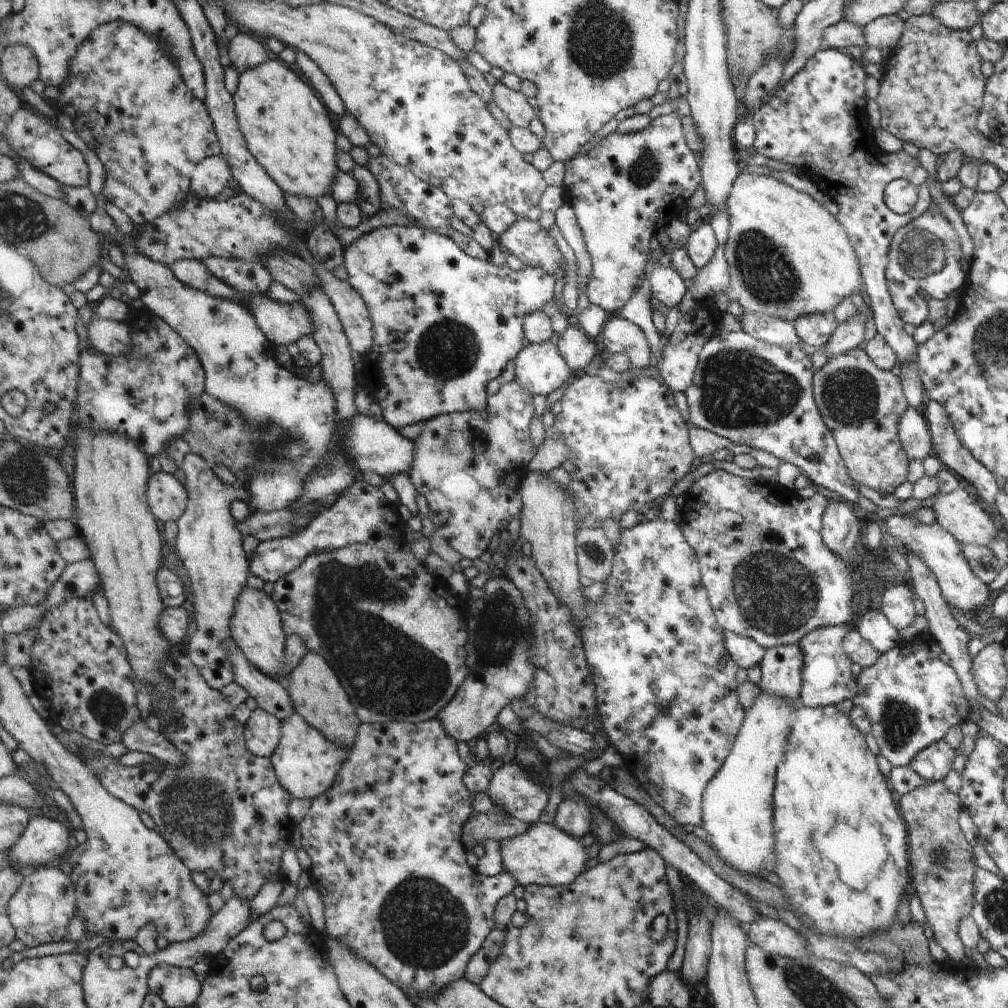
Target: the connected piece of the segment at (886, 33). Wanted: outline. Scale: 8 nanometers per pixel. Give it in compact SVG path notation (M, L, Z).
M883 15L861 28L866 47L877 47L891 51L899 40L902 20L897 15Z

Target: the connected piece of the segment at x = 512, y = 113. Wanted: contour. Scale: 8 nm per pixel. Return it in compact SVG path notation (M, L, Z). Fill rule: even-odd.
M499 81L494 86L494 102L515 127L530 128L537 118L537 108L527 102L523 92L511 90Z

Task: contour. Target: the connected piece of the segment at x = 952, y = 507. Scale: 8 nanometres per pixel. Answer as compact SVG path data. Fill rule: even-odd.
M963 489L948 494L941 494L938 490L931 498L934 522L960 545L989 548L993 540L1003 536L995 528L992 517L981 509L979 501L973 500Z

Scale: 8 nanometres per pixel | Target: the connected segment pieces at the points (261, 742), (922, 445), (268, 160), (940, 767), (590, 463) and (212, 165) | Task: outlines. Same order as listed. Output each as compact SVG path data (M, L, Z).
M258 706L252 711L245 726L244 735L252 754L272 757L283 736L282 720Z
M907 407L898 418L897 436L909 460L932 454L932 442L922 410Z
M269 59L239 74L233 98L236 115L249 150L285 193L312 199L322 194L331 194L336 174L339 172L335 162L337 132L331 122L331 112L315 96L311 86L305 84L305 79L297 76L295 71L283 62Z
M943 740L917 751L907 768L926 781L940 781L951 771L954 750Z
M583 373L577 375L572 384L565 390L565 394L561 398L562 411L556 415L555 426L561 431L561 434L565 437L567 444L572 450L572 456L564 464L569 474L572 474L572 481L567 486L567 492L573 497L578 508L576 513L580 518L580 524L577 530L581 530L587 527L604 527L602 522L607 519L619 520L627 510L633 508L639 514L641 518L645 512L645 504L650 503L651 500L663 500L670 494L671 488L675 486L679 480L683 480L687 474L690 474L694 470L693 462L695 462L695 451L690 443L689 424L684 416L684 411L680 410L675 404L675 391L667 384L661 384L659 380L655 378L646 377L643 375L636 376L636 379L622 380L616 382L607 382L599 375L589 376Z
M222 155L207 157L195 170L192 178L194 196L201 198L217 198L221 194L232 176L232 167Z

